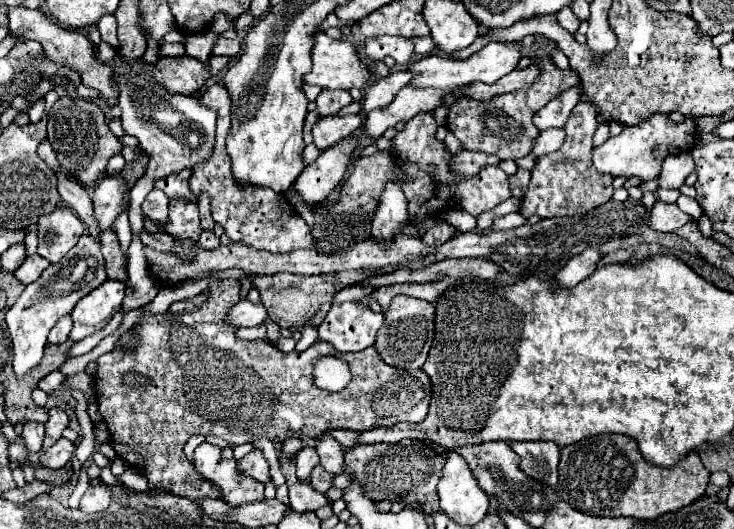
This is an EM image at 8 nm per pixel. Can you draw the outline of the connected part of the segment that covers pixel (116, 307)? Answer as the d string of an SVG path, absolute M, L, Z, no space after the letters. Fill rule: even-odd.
M107 280L101 288L95 288L73 308L73 330L69 334L71 340L83 340L85 336L99 332L105 324L121 310L125 298L125 284L117 280Z

